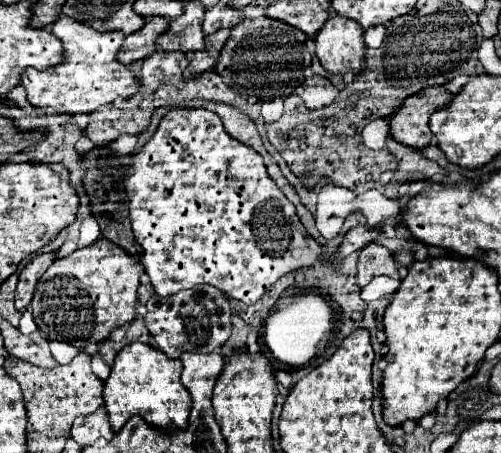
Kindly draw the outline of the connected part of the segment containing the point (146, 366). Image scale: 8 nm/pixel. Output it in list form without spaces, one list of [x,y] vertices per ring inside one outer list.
[[[132,342],[130,346],[124,346],[114,358],[114,366],[110,370],[108,380],[104,382],[102,392],[104,408],[110,416],[114,432],[118,432],[132,414],[142,414],[142,418],[152,426],[186,428],[192,398],[180,382],[180,372],[182,372],[180,360],[170,360],[160,350],[148,344]]]

